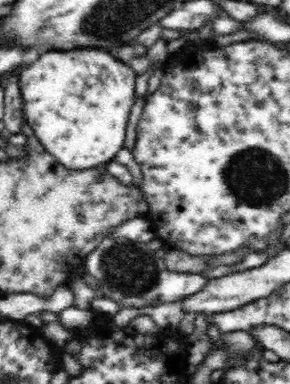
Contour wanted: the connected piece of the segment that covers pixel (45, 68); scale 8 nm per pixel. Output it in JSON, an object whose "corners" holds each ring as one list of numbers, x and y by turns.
{"corners":[[73,50,73,52,47,52,43,54,35,64,23,68,21,72,21,92,23,92,23,106,22,112,24,114,24,120,29,128,33,130,35,138,44,146,47,154,51,154,57,158,58,162,69,170,86,170,89,167,103,167,109,164,109,162,115,160,119,150,123,148,123,142,125,142,125,128,127,128,127,121,129,120,129,114,131,114,131,107,135,102,135,86,136,86,136,72,129,68,127,64,123,64,123,61,119,61,114,56,113,52,103,50]]}

